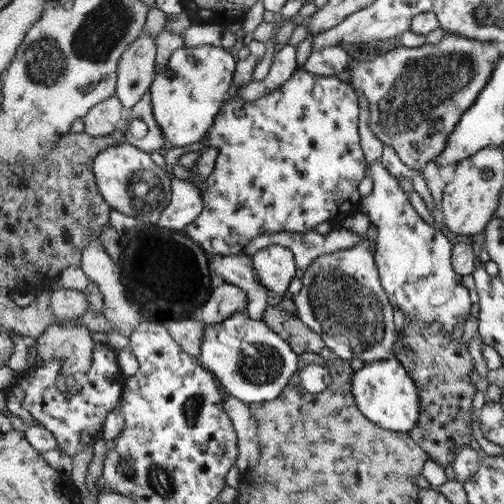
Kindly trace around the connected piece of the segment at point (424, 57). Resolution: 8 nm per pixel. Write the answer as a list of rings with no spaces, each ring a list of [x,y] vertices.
[[[446,31],[444,37],[436,44],[425,44],[414,48],[404,46],[398,47],[387,51],[384,54],[378,55],[372,61],[357,61],[350,58],[347,70],[351,74],[350,83],[356,87],[356,91],[360,91],[361,98],[368,99],[368,103],[370,103],[370,106],[368,106],[370,107],[370,118],[368,118],[368,120],[370,129],[374,132],[374,135],[379,137],[382,144],[389,144],[392,146],[397,153],[398,158],[400,158],[406,166],[422,172],[429,160],[436,158],[444,150],[444,148],[446,148],[446,140],[448,140],[448,136],[452,134],[452,132],[456,129],[456,126],[460,123],[460,116],[462,116],[464,112],[466,112],[468,108],[474,104],[474,100],[476,100],[478,94],[482,92],[484,85],[488,82],[488,80],[490,80],[492,70],[494,70],[495,64],[501,56],[502,52],[500,52],[500,48],[492,45],[490,41],[481,41],[470,37],[464,38],[462,35],[458,36],[458,33]]]

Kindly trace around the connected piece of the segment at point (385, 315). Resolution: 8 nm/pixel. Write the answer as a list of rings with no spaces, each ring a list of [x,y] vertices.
[[[368,235],[352,248],[318,256],[301,280],[303,287],[292,299],[296,316],[322,338],[330,351],[340,359],[360,359],[366,364],[393,356],[393,306],[379,278]]]

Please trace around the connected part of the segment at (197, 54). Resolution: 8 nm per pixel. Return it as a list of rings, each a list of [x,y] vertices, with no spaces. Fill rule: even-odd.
[[[219,45],[184,46],[172,52],[166,70],[155,74],[150,87],[153,116],[164,134],[164,140],[175,147],[201,140],[218,118],[236,70],[238,59],[235,53]]]

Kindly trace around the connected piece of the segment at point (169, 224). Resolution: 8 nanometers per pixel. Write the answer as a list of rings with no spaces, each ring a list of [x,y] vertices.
[[[174,178],[171,180],[171,202],[160,215],[158,226],[182,232],[186,225],[200,215],[202,207],[204,200],[201,190],[186,180]]]

